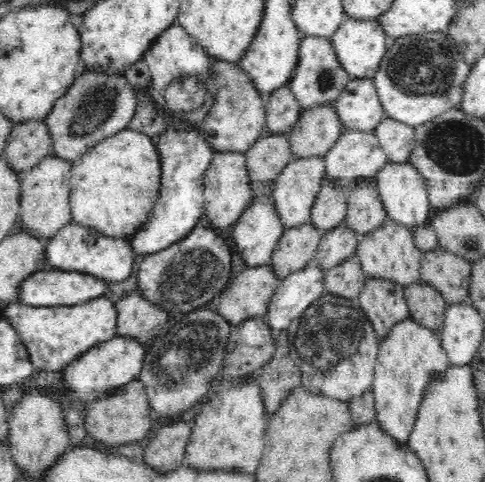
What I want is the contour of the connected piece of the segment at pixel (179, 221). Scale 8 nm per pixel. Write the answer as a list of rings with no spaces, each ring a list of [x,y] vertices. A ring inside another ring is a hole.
[[[165,129],[157,142],[157,150],[161,168],[162,181],[159,191],[159,200],[149,216],[149,220],[137,234],[129,241],[134,254],[158,253],[166,250],[187,237],[191,230],[198,226],[199,219],[206,210],[203,194],[203,178],[209,168],[213,149],[209,146],[203,134],[197,130],[171,130]]]

